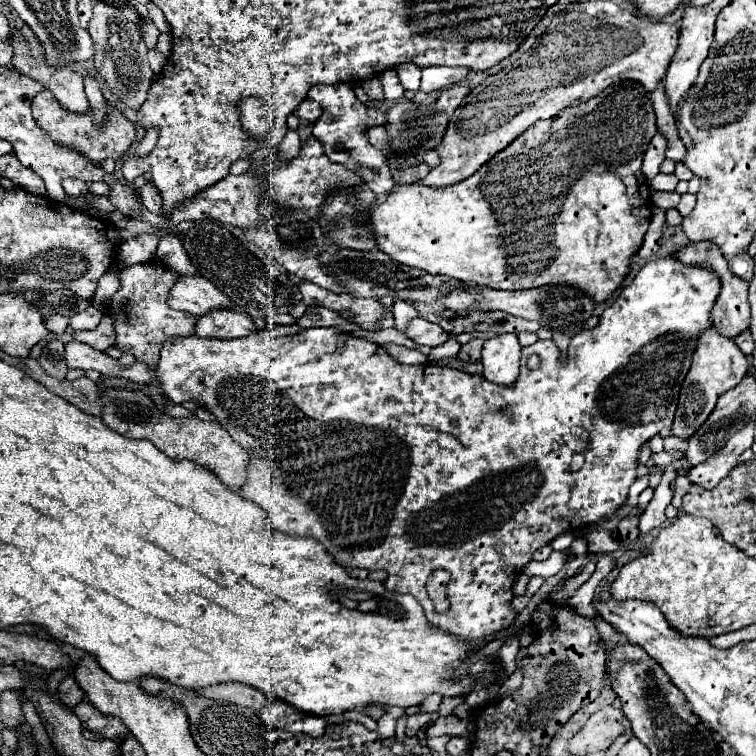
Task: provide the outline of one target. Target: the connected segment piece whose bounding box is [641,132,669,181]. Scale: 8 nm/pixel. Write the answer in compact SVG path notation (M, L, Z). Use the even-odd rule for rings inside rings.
M657 132L649 143L641 168L643 176L648 181L651 181L660 172L660 165L666 158L665 150L667 150L667 146L669 146L669 142L667 142L667 138L661 132Z

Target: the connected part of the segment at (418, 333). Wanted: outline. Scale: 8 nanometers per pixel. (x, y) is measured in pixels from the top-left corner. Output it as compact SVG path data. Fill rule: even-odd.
M423 318L411 320L403 330L403 334L411 338L415 344L425 344L425 346L437 346L447 340L447 332L441 326Z

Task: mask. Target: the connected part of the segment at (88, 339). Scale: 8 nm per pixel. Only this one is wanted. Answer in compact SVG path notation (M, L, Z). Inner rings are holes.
M104 314L99 326L95 330L91 330L91 332L73 332L73 338L77 342L89 344L95 350L106 351L114 344L115 340L112 317L109 314Z

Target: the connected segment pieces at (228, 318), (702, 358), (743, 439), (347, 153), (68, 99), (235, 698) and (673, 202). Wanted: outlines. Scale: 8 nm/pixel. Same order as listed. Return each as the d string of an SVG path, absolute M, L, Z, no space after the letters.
M219 308L197 318L195 334L201 338L241 338L255 332L249 314L235 308Z
M715 326L703 330L697 338L697 346L693 352L693 360L691 360L691 368L681 384L681 394L679 394L679 406L677 406L677 416L673 420L673 436L679 436L683 440L687 440L689 436L693 436L693 432L707 420L709 412L713 412L717 398L721 394L725 394L727 390L735 388L747 374L747 358L745 354L739 350L739 346L735 344L733 338L727 338L723 334L717 332Z
M753 428L737 430L719 452L715 452L709 460L689 470L687 478L691 482L701 484L703 488L715 488L739 464L739 456L743 454L743 450L751 448L751 444L753 444Z
M341 82L341 84L315 84L309 88L307 98L319 102L323 108L321 118L313 126L313 136L317 136L323 142L325 154L329 156L329 160L345 164L349 170L361 172L361 176L365 176L367 186L375 194L391 192L395 182L391 178L389 162L383 156L383 152L379 152L377 148L371 146L371 142L367 138L367 106L357 100L353 88L345 82Z
M62 66L60 68L61 83L53 75L49 81L49 90L52 94L61 95L59 102L63 108L67 110L73 110L73 112L87 112L89 108L89 100L85 96L85 90L83 90L83 78L79 72L74 72L68 66Z
M241 682L213 684L213 686L207 686L207 688L201 688L199 694L213 698L213 700L227 700L227 702L233 702L233 704L239 704L239 706L247 706L255 712L259 712L269 702L269 698L259 688L253 688L253 686L247 686L247 684L241 684Z
M655 192L651 196L651 202L657 204L657 208L669 210L669 208L675 208L679 204L679 198L681 198L681 194L677 194L677 192Z

